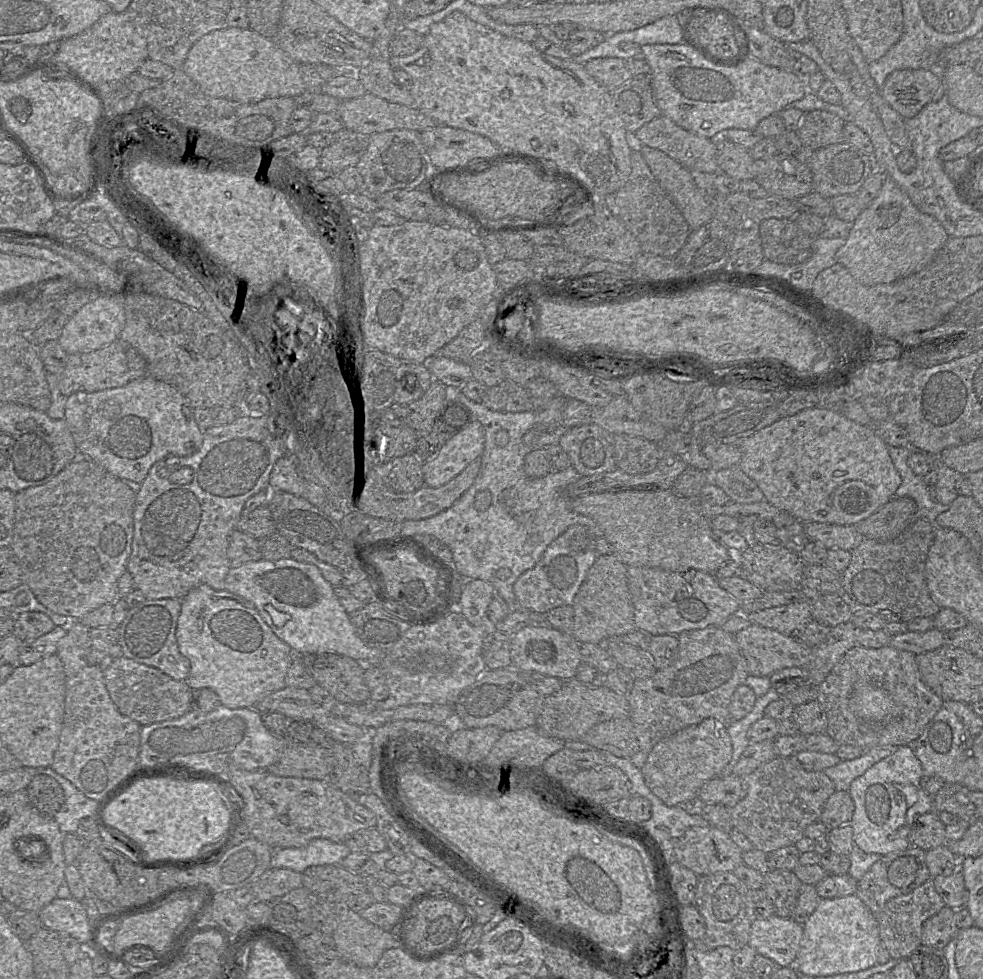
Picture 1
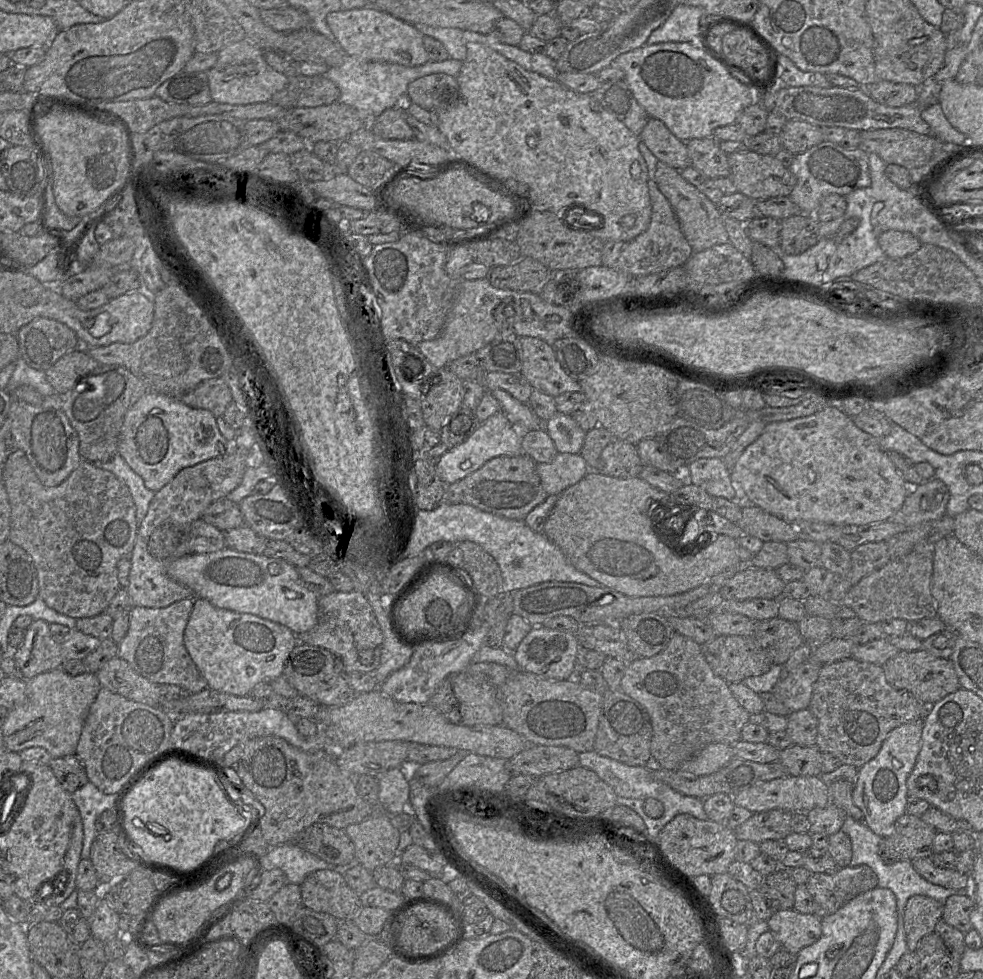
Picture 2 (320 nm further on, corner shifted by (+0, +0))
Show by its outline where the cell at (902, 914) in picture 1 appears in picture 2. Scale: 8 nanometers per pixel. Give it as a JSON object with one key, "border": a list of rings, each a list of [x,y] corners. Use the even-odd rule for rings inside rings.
{"border":[[[924,895],[911,896],[904,909],[904,929],[908,951],[915,951],[919,941],[935,930],[941,920],[943,904]]]}

